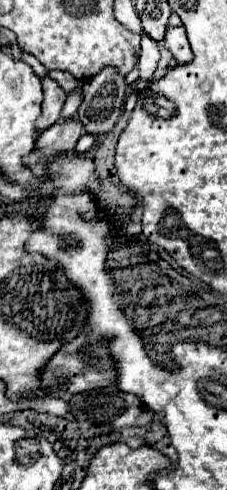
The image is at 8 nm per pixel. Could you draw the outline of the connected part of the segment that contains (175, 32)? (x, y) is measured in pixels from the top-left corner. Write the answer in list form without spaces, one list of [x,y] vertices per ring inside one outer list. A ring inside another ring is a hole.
[[[168,27],[166,35],[164,35],[164,43],[172,51],[172,55],[176,57],[178,63],[186,63],[192,59],[192,51],[190,51],[184,27]]]

